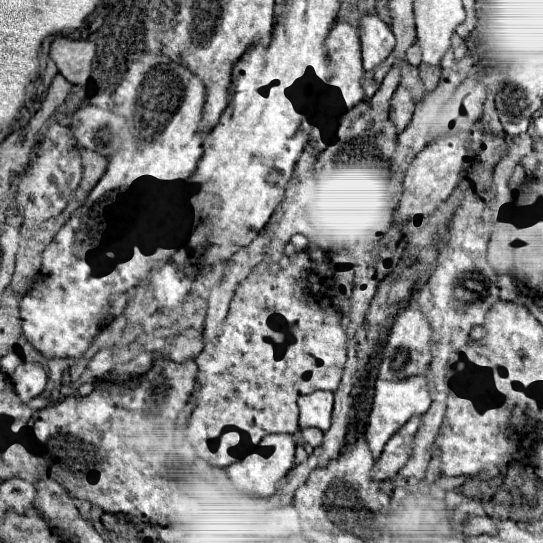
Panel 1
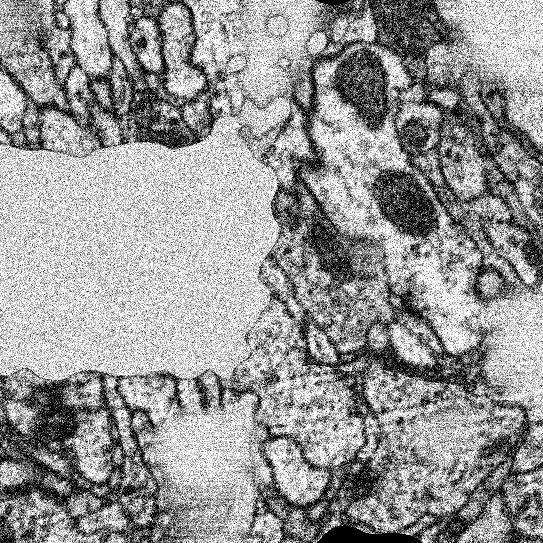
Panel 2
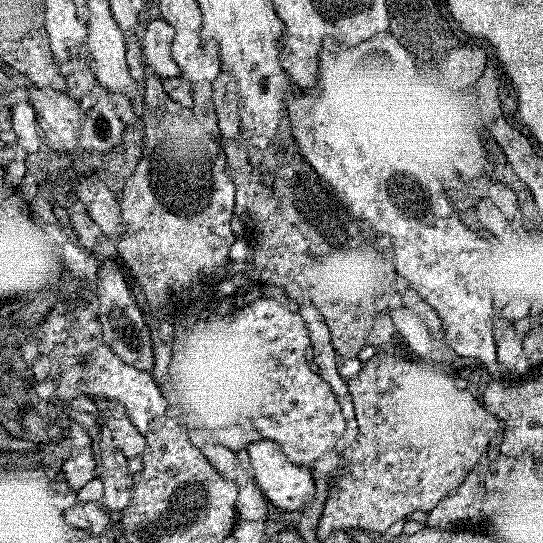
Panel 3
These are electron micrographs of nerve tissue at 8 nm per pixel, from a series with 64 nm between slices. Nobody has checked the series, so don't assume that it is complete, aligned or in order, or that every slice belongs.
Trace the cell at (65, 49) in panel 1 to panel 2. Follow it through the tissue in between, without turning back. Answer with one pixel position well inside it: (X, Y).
(447, 61)

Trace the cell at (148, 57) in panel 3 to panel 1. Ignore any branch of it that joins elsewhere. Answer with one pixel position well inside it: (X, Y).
(375, 41)

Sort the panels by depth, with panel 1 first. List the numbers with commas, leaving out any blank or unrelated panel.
1, 2, 3

